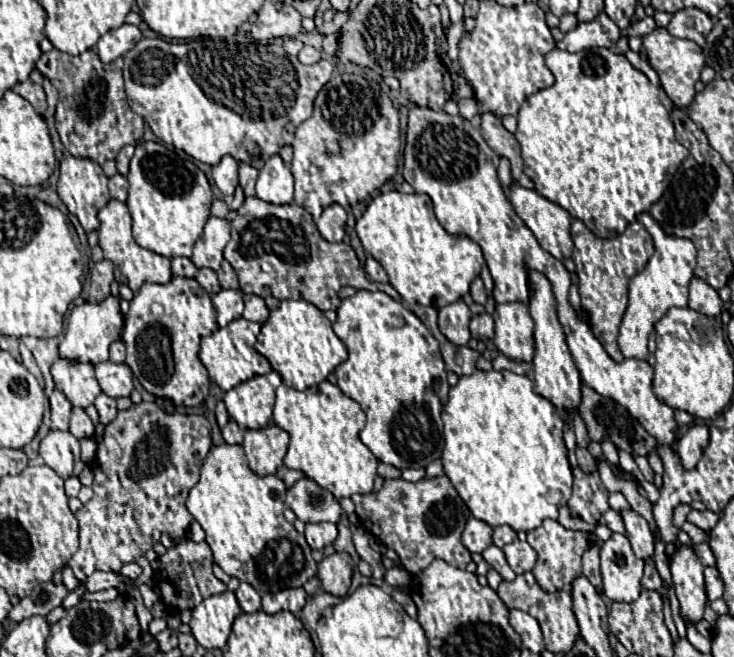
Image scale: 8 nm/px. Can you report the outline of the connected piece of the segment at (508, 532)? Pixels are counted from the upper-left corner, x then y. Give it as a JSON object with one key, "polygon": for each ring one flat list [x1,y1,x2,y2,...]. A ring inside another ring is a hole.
{"polygon":[[498,526,498,528,494,528,494,536,492,538,494,538,496,546,506,546,506,544,514,542,518,538,518,534,510,526]]}

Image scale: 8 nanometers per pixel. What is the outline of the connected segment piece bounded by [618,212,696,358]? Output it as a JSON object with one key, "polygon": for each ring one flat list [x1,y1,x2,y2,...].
{"polygon":[[642,212,638,222,646,226,654,240,654,254,648,260,646,268,630,278,628,286,628,308,620,324,620,350,626,358,648,358,648,336,654,330,654,324,668,312,672,306,686,306,688,304,688,284,696,268,696,246,688,238,678,238,666,234,660,224,648,214]]}

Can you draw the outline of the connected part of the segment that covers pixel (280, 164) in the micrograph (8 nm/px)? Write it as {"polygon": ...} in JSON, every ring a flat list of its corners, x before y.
{"polygon":[[280,154,266,160,256,182,256,196,272,204,290,204,294,194,294,176]]}

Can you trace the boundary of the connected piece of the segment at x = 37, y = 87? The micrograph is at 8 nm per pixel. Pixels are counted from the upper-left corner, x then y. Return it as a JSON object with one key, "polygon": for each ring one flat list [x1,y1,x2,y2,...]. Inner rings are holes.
{"polygon":[[34,70,34,72,28,76,28,80,16,84,12,90,14,90,16,94,24,96,24,98,36,108,36,112,42,114,42,112,46,110,46,94,44,94,44,88,42,88,42,74,40,74,38,70]]}

